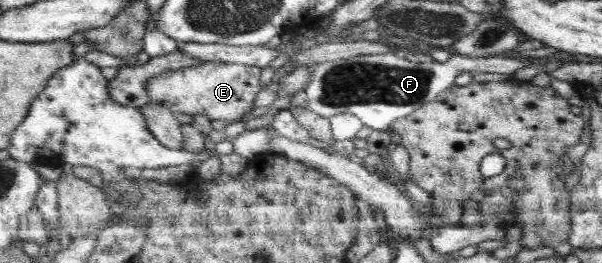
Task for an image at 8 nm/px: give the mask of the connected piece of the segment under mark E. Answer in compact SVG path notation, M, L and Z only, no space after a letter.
M207 61L201 65L184 67L180 70L163 72L155 78L148 80L144 88L148 92L150 102L167 107L176 116L181 114L202 114L209 120L227 120L227 122L247 123L247 116L255 110L255 98L261 90L261 67L239 64L226 64L222 62Z

